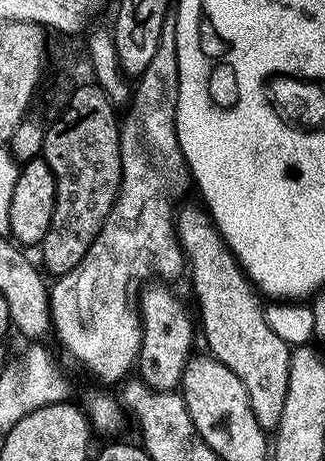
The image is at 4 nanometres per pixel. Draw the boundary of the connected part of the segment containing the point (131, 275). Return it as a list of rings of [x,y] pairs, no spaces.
[[[168,19],[152,63],[144,67],[133,86],[130,118],[120,125],[122,189],[84,259],[49,286],[53,336],[58,336],[59,343],[102,381],[121,382],[129,374],[126,372],[135,368],[142,337],[140,290],[151,279],[174,277],[184,269],[174,200],[192,178],[176,135],[179,87],[176,31],[174,21]]]

